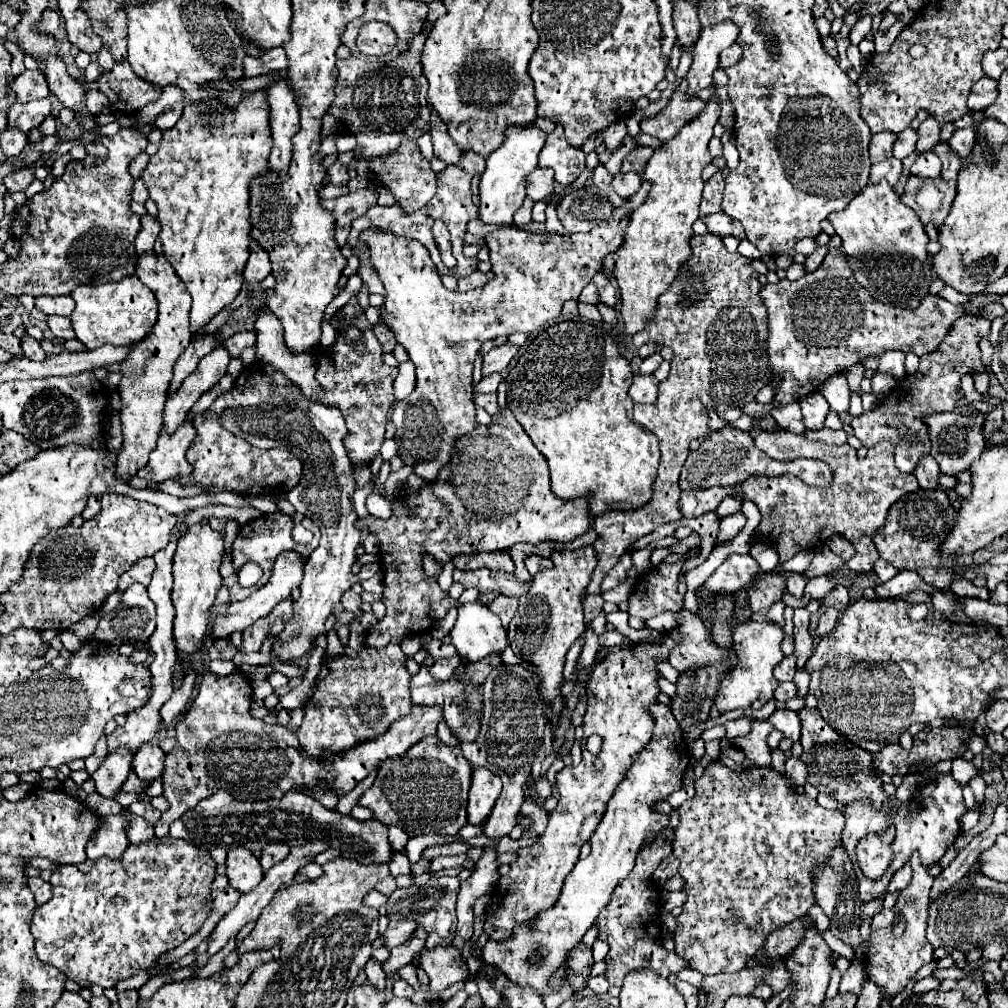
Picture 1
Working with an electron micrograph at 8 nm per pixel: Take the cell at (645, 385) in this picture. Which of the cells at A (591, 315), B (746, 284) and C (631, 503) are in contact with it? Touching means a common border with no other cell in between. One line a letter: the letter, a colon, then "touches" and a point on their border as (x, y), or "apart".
A: apart
B: touches (655, 401)
C: touches (628, 390)

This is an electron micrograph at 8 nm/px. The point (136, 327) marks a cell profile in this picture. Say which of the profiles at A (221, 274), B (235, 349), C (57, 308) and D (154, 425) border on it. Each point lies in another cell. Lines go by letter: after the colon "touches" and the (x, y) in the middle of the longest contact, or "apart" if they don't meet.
A: apart
B: apart
C: touches (74, 303)
D: touches (157, 307)

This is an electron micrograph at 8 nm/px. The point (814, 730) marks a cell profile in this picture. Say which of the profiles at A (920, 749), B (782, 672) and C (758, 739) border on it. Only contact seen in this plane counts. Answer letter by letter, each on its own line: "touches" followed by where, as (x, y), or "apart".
A: touches (871, 763)
B: apart
C: apart

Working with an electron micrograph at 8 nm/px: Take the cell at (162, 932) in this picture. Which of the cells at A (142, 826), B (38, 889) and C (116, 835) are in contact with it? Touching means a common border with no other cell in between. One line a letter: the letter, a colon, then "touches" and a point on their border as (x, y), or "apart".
A: touches (142, 842)
B: touches (51, 894)
C: touches (109, 857)

